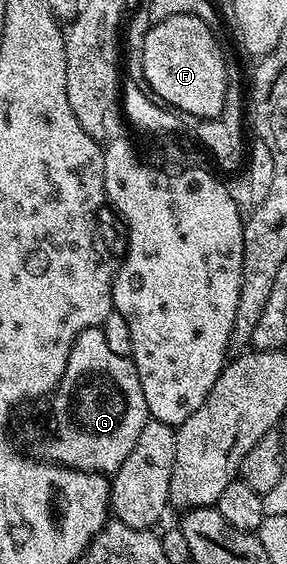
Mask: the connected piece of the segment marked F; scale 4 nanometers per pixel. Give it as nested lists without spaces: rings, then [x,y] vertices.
[[[166,16],[146,34],[143,69],[157,101],[189,118],[209,120],[226,102],[226,53],[216,41],[217,33],[196,16]]]

